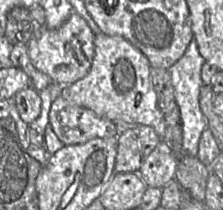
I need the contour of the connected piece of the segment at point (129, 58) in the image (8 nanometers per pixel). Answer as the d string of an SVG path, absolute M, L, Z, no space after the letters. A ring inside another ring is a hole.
M102 32L94 35L94 48L88 74L73 84L63 85L58 96L113 121L117 125L118 134L126 127L148 125L154 128L162 140L167 140L164 113L157 105L156 92L150 79L152 67L148 59L123 37Z

